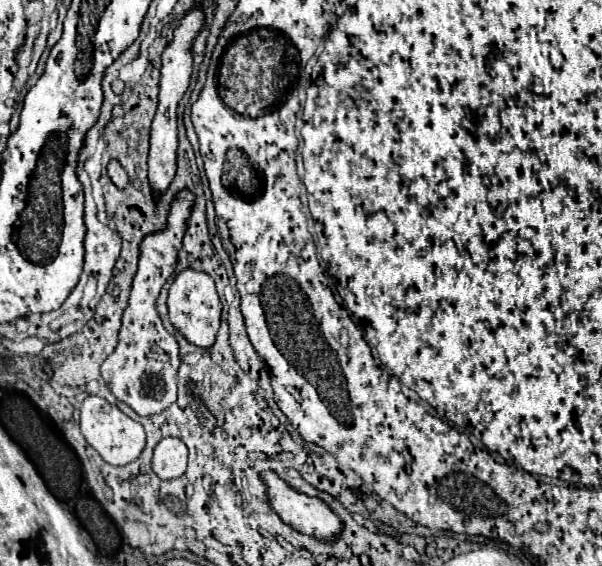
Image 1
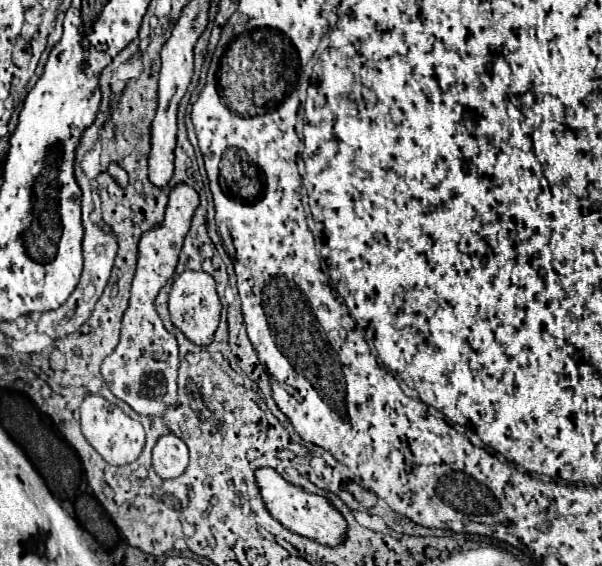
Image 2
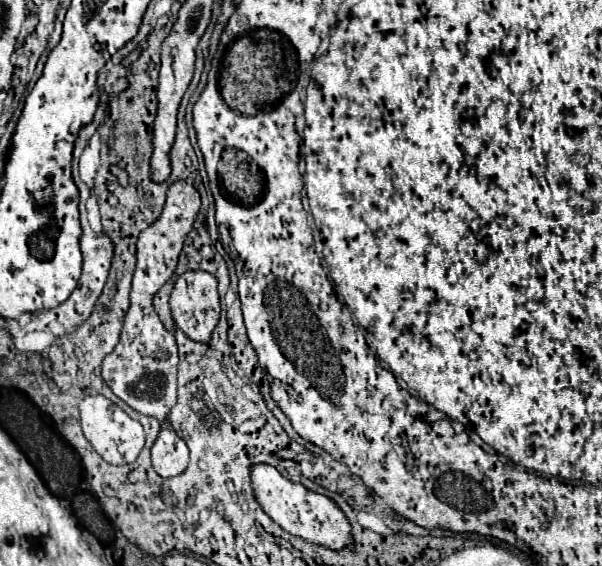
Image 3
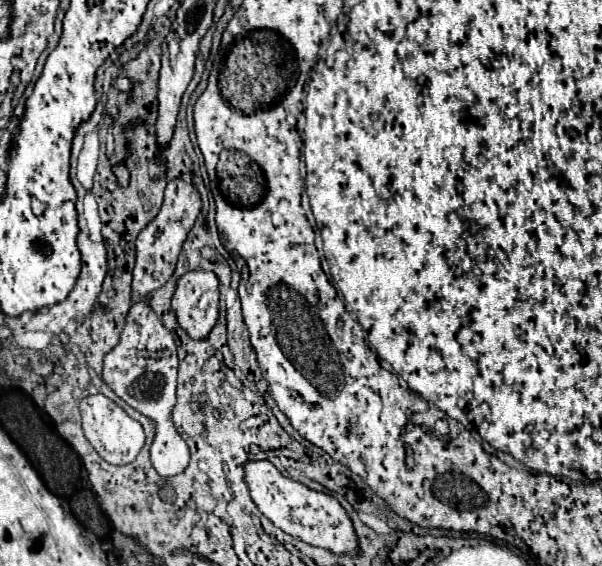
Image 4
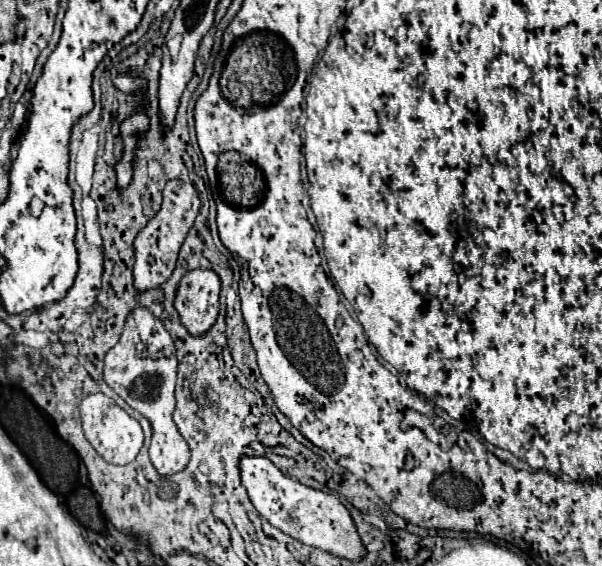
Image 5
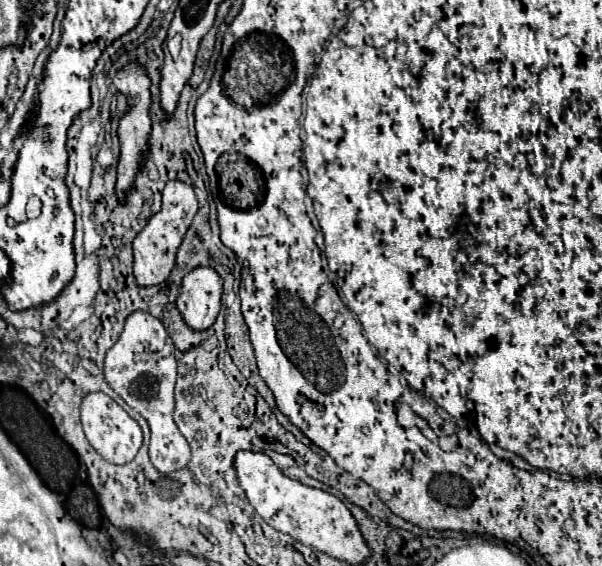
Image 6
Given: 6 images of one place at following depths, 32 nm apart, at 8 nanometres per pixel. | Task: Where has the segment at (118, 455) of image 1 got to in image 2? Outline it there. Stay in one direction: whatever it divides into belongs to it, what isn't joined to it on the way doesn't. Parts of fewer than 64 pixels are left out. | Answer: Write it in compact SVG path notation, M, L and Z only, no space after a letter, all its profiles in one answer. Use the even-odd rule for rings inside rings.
M90 394L84 398L80 406L82 416L82 434L90 442L90 446L108 462L114 466L124 466L134 462L142 448L144 448L144 430L142 424L126 416L116 404L110 404L106 398L98 394Z

